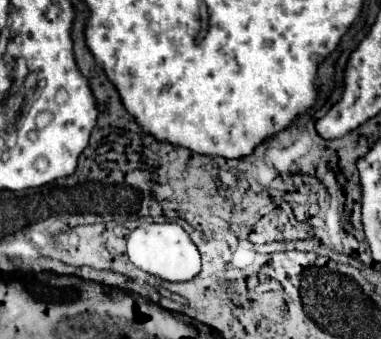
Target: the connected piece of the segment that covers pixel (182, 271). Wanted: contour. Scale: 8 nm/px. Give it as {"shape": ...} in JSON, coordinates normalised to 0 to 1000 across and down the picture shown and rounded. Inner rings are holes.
{"shape":[[[383,658],[336,693],[336,758],[373,799],[430,829],[499,829],[525,805],[525,746],[467,658]]]}

